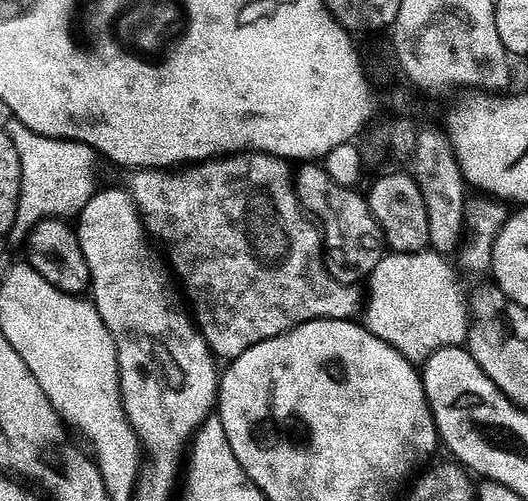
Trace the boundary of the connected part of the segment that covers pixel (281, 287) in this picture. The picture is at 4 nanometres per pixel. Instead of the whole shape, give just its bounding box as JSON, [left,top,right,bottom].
[128,151,363,358]

